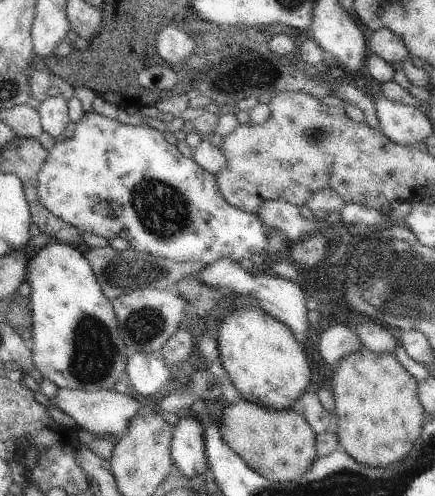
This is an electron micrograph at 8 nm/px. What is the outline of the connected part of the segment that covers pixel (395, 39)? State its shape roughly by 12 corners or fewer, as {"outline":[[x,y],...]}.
{"outline":[[388,28],[376,30],[369,53],[389,64],[409,57],[404,40]]}

